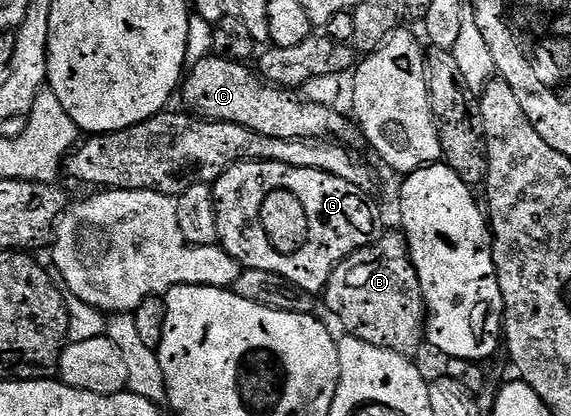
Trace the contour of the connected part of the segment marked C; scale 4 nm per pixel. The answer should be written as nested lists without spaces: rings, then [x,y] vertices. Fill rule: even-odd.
[[[217,55],[204,58],[185,74],[180,86],[181,97],[187,105],[183,106],[199,119],[239,124],[272,139],[296,141],[330,138],[349,143],[354,133],[356,137],[355,126],[349,120],[346,122],[337,113],[337,108],[316,105],[293,92],[267,83],[253,68]]]

